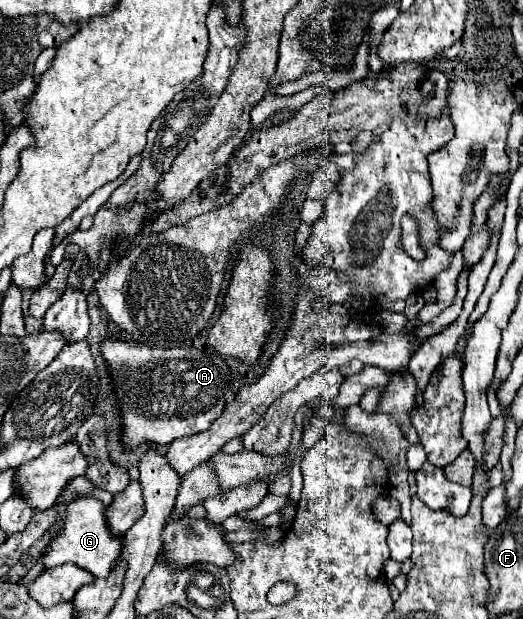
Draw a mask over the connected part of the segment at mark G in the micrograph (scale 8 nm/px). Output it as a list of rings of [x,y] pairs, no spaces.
[[[93,497],[75,499],[67,505],[67,517],[63,521],[63,527],[59,535],[53,539],[53,543],[47,549],[45,567],[55,567],[63,563],[75,563],[81,569],[93,573],[95,577],[107,577],[115,565],[119,563],[121,555],[121,543],[123,539],[119,535],[113,535],[107,523],[107,505]]]

